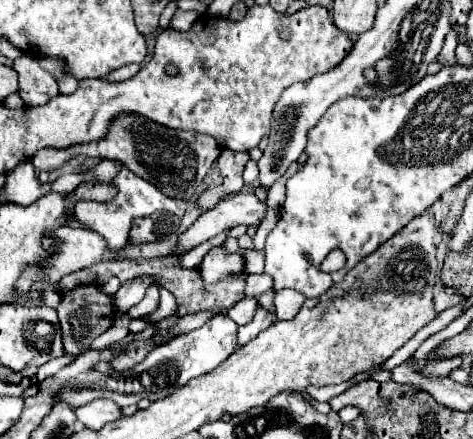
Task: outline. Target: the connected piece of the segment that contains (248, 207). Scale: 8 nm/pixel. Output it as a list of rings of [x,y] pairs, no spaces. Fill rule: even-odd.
[[[237,192],[229,198],[223,198],[217,202],[215,208],[203,212],[181,236],[175,246],[177,254],[189,252],[195,246],[207,242],[209,238],[231,230],[239,224],[245,226],[257,226],[267,216],[269,206],[261,202],[251,192]]]

